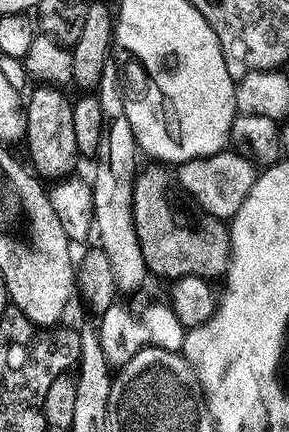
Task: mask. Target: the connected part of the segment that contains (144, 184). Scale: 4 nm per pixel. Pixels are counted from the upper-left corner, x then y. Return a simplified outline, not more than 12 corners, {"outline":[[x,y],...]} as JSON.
{"outline":[[148,165],[133,183],[154,276],[227,276],[230,231]]}

